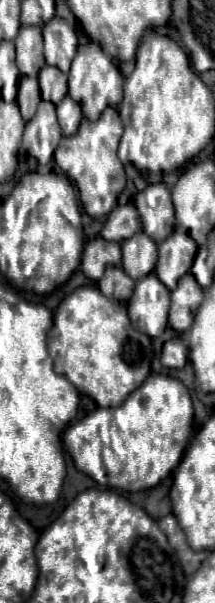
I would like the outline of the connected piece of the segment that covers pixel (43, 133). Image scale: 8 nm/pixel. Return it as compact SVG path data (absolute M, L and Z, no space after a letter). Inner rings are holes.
M49 101L39 103L35 119L27 122L24 128L21 149L30 157L35 157L41 165L53 159L55 147L61 141L61 129L55 115L55 105Z

